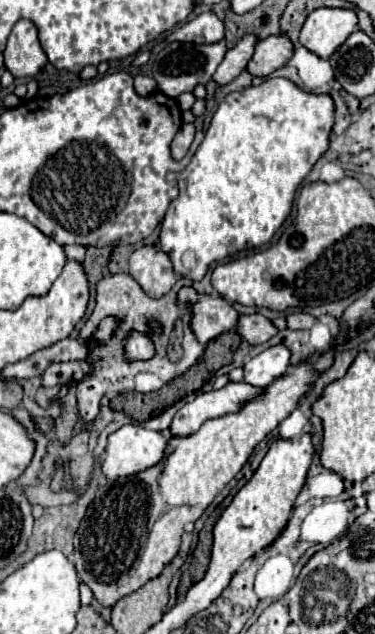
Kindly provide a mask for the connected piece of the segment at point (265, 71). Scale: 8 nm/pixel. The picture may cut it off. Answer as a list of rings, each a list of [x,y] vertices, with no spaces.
[[[272,35],[256,43],[248,71],[254,77],[268,77],[272,71],[284,67],[294,55],[294,47],[286,35]]]

